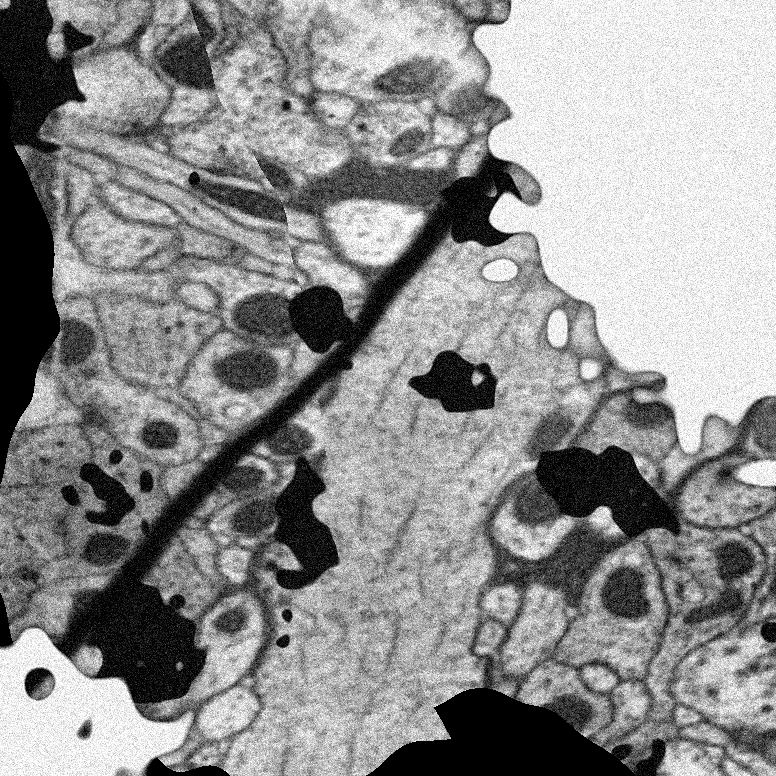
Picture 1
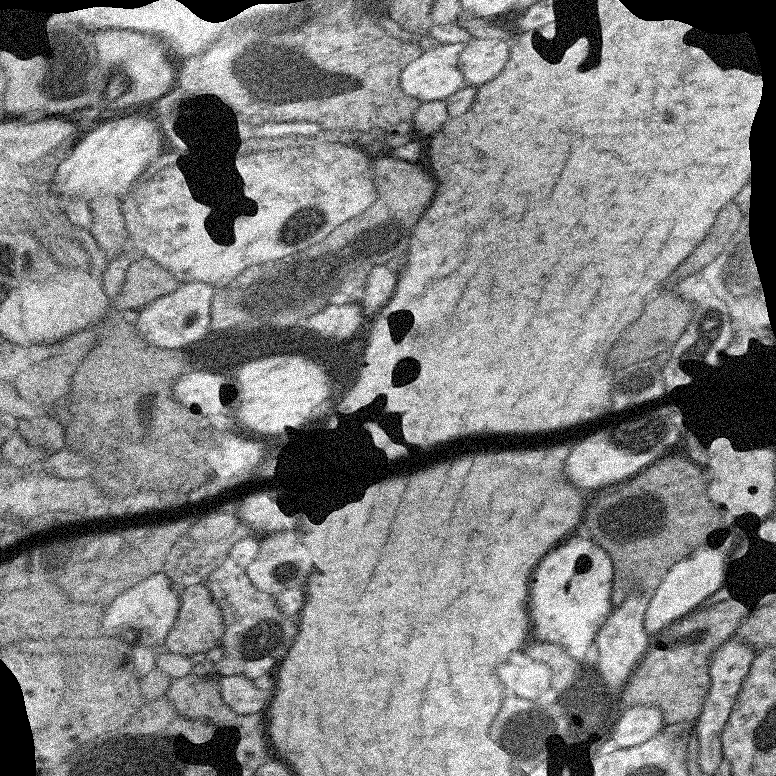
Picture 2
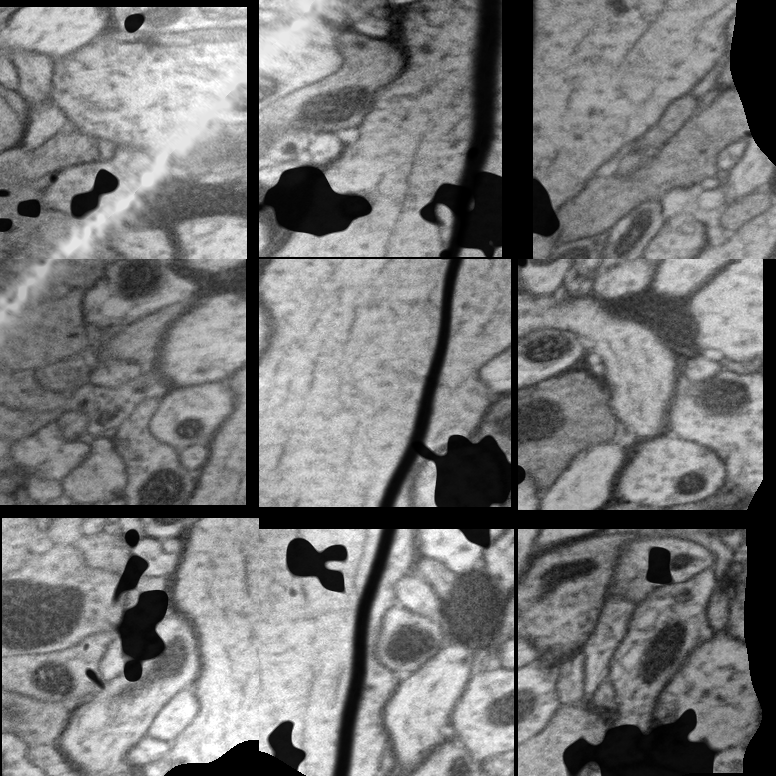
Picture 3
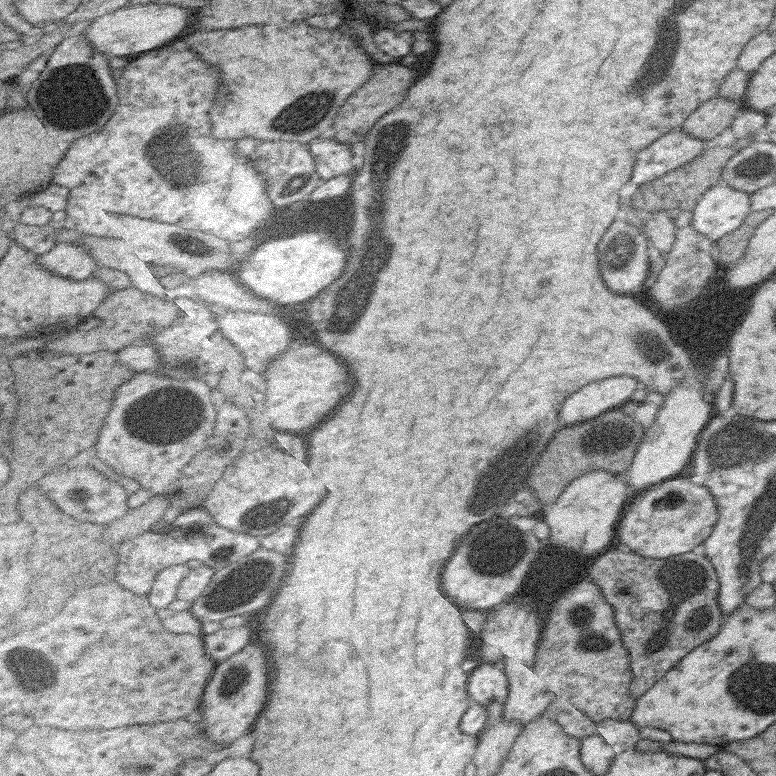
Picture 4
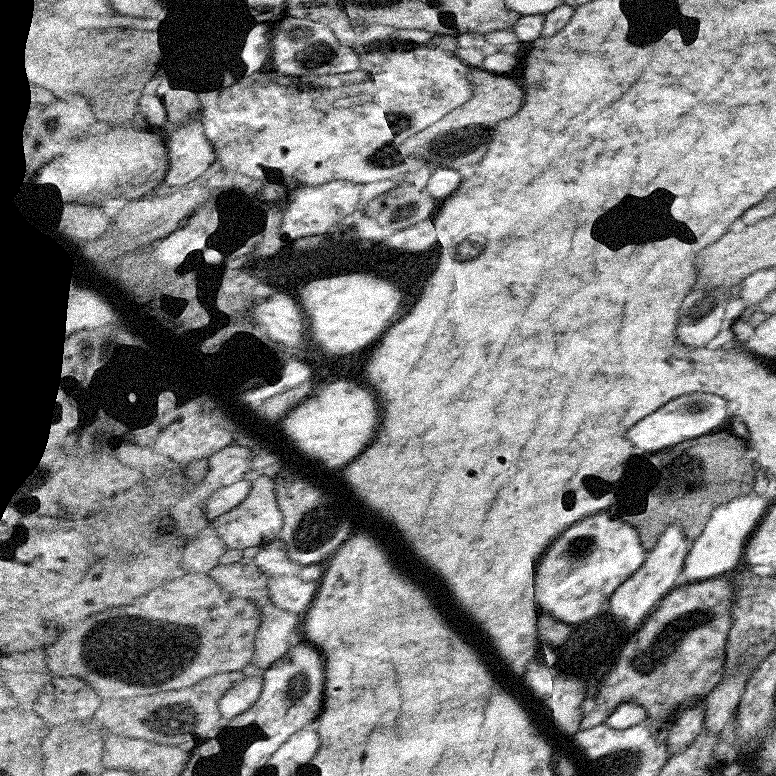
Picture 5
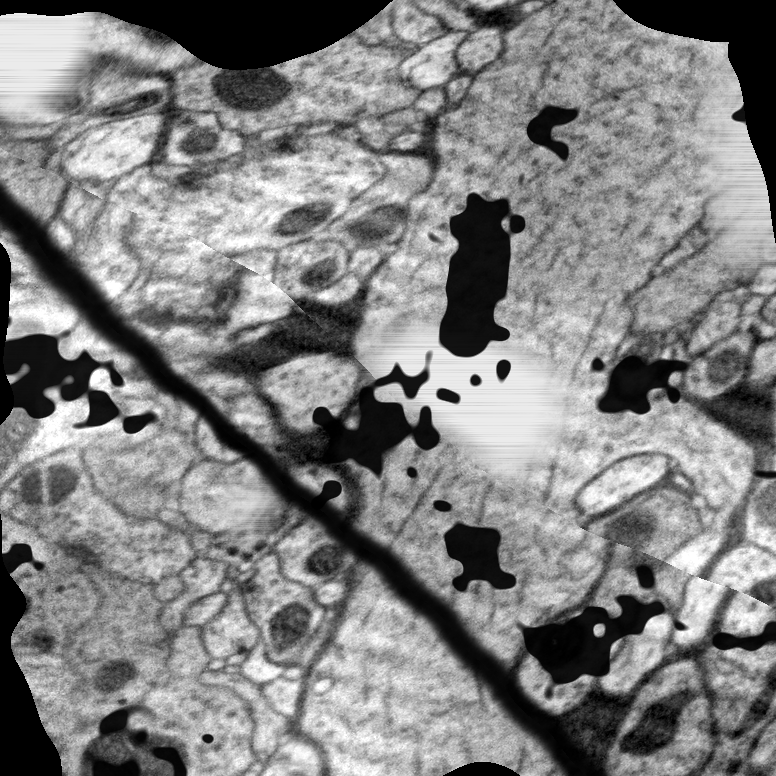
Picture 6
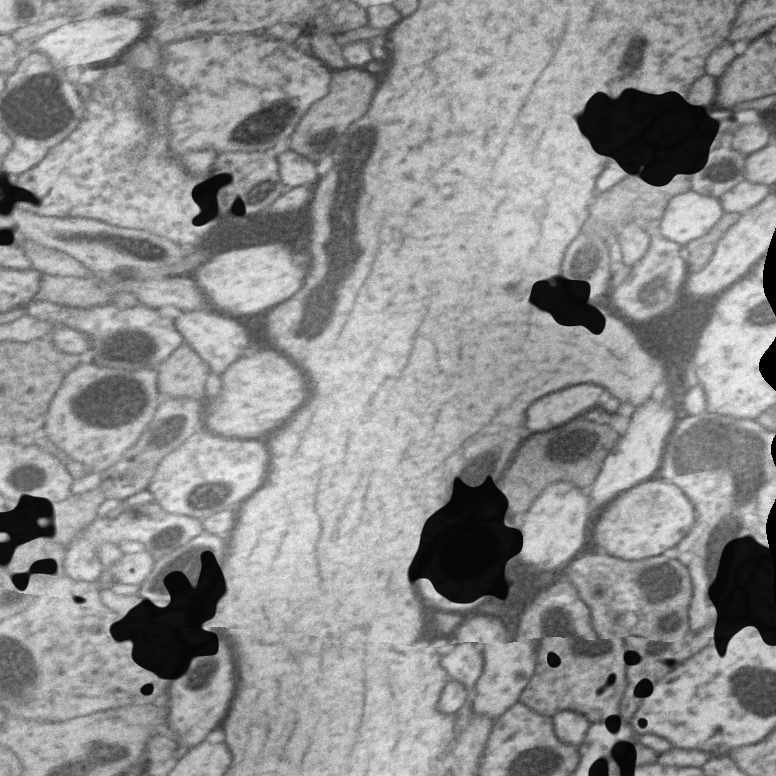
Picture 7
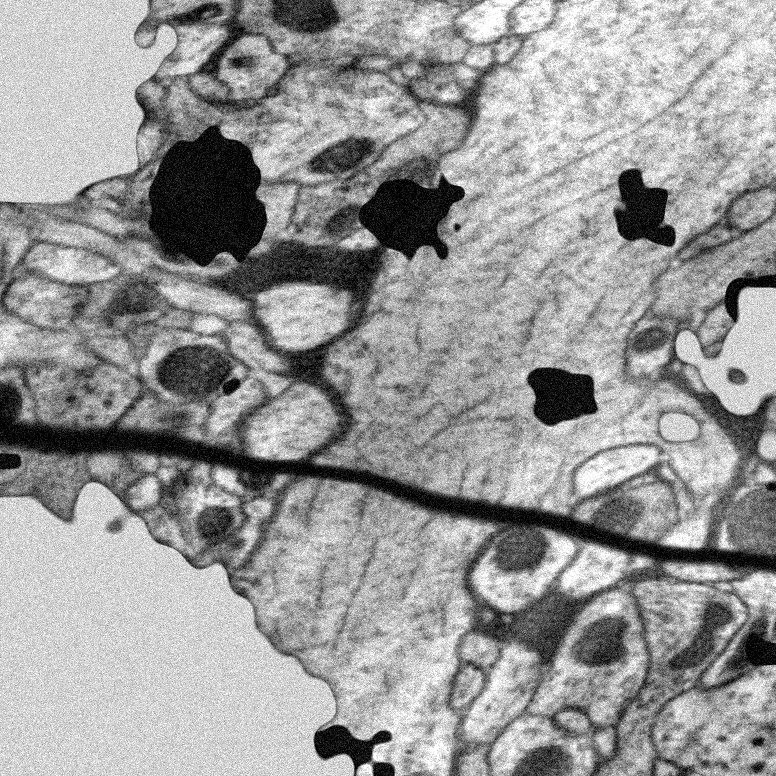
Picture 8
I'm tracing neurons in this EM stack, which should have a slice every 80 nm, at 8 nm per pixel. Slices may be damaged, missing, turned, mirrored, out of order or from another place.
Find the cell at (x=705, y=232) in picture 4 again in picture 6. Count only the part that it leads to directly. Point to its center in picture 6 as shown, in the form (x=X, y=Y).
(x=769, y=279)

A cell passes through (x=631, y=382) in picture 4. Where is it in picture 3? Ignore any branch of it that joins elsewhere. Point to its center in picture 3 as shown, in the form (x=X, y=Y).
(x=544, y=355)

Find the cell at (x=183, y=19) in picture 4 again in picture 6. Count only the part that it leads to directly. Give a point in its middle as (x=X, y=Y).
(x=111, y=151)

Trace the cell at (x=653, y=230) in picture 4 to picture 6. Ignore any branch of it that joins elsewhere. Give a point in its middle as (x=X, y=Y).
(x=720, y=321)

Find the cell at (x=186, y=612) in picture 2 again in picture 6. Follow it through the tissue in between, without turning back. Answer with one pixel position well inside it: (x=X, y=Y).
(x=233, y=631)

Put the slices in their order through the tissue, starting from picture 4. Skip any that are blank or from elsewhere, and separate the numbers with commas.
4, 7, 1, 8, 6, 5, 3, 2

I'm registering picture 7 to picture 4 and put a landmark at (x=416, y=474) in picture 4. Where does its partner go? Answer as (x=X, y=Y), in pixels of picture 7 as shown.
(x=386, y=480)

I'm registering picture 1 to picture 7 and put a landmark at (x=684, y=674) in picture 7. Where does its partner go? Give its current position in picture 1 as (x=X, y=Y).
(x=718, y=647)

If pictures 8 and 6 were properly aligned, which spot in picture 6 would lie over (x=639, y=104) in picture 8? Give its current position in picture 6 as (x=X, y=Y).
(x=601, y=117)

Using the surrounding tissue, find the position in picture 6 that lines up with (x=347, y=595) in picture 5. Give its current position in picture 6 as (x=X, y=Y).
(x=327, y=694)

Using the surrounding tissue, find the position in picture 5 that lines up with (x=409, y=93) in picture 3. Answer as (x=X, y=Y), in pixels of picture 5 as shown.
(x=523, y=133)

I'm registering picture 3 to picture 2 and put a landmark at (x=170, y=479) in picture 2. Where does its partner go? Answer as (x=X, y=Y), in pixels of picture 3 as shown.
(x=66, y=279)

